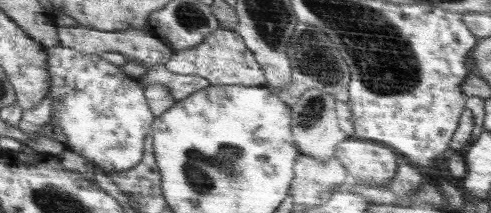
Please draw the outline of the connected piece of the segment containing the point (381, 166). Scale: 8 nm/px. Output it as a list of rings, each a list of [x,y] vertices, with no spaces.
[[[348,137],[335,149],[334,157],[357,183],[388,185],[397,173],[399,155],[385,144]]]

